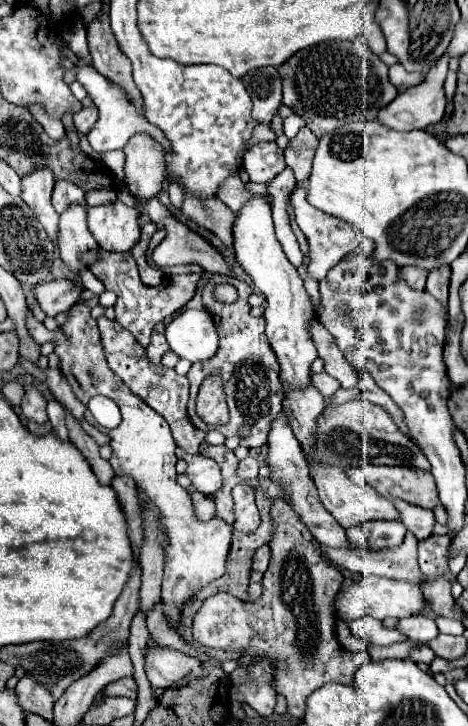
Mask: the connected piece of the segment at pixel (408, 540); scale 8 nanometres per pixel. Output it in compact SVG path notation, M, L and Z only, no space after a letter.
M406 533L402 545L396 548L364 551L324 547L324 555L330 563L344 567L348 571L418 583L424 577L418 566L417 544L418 539L412 533Z

